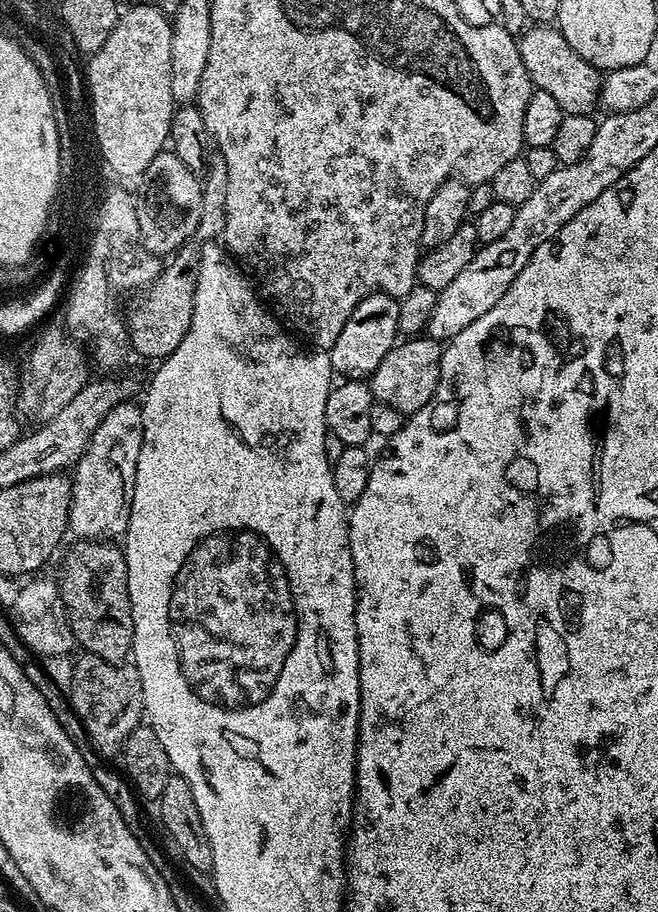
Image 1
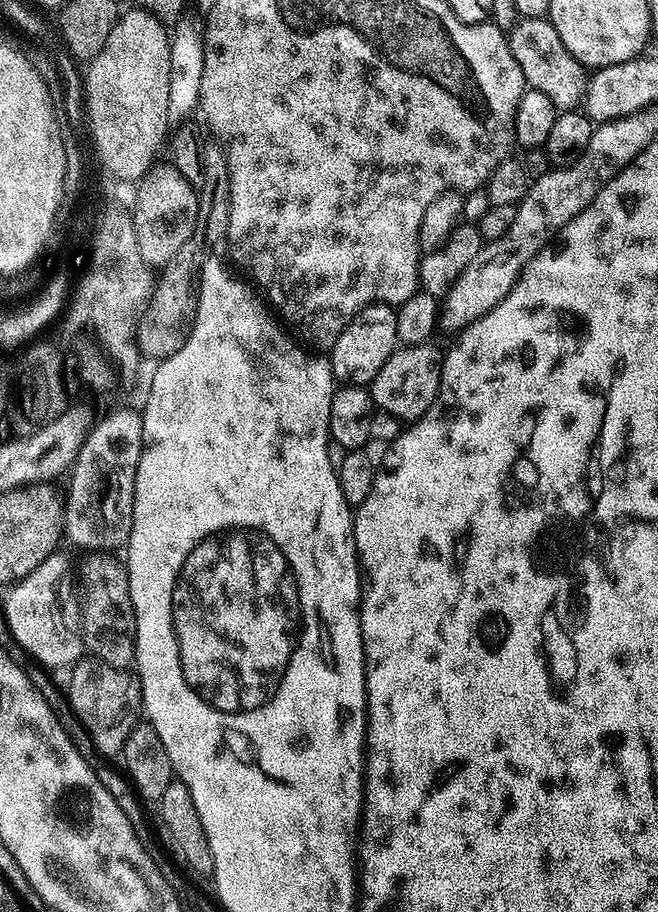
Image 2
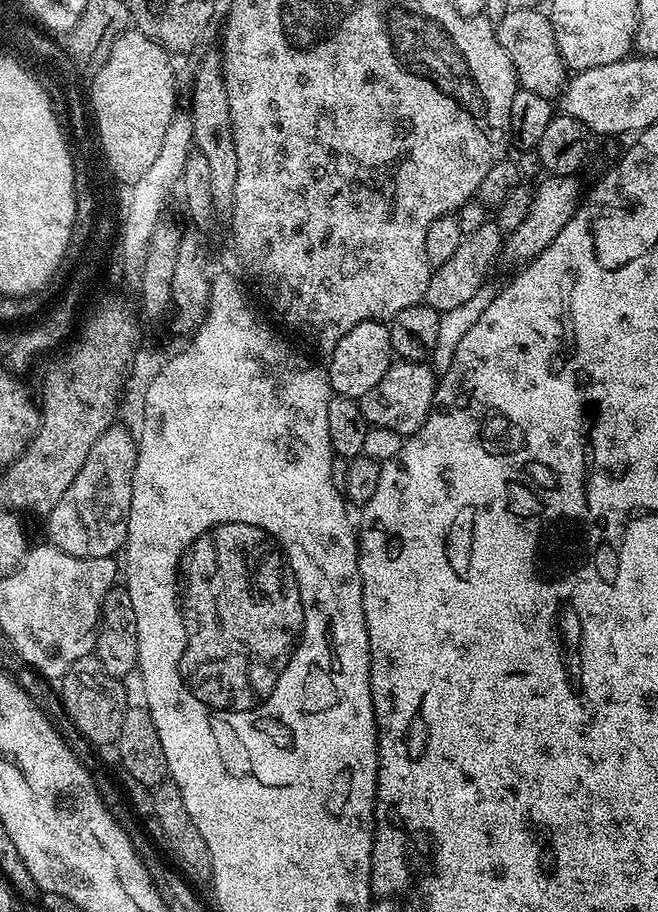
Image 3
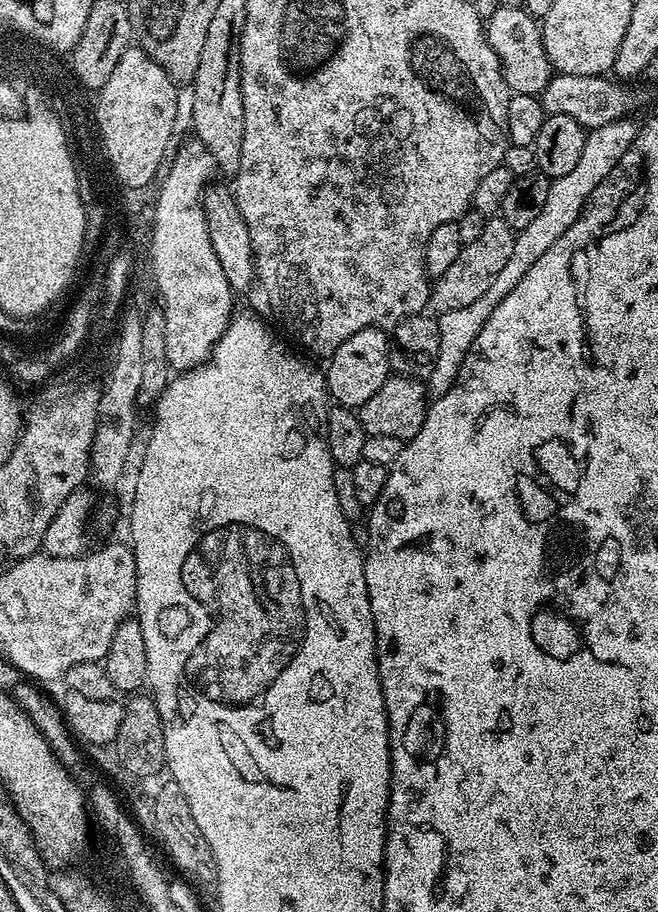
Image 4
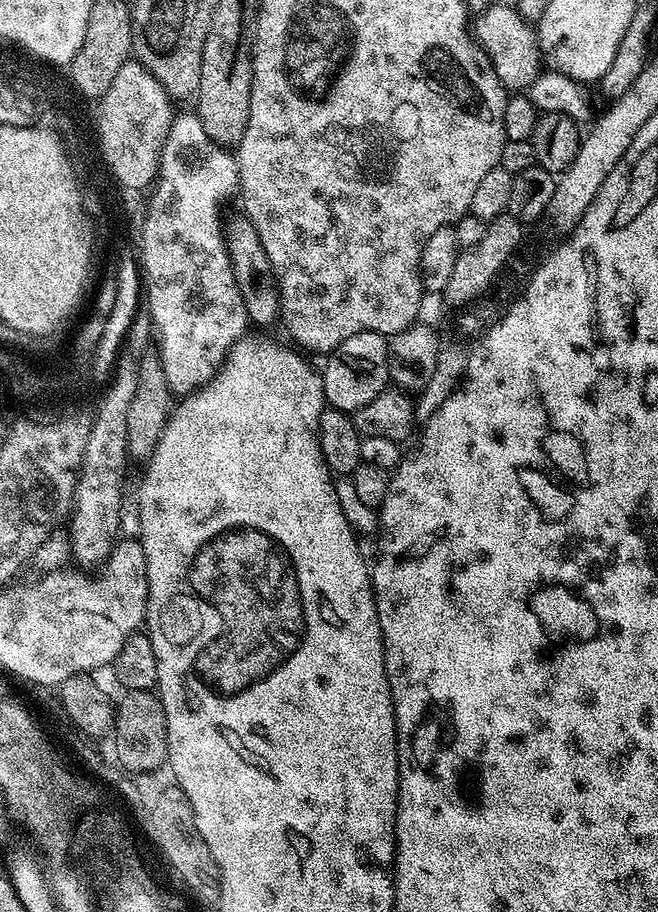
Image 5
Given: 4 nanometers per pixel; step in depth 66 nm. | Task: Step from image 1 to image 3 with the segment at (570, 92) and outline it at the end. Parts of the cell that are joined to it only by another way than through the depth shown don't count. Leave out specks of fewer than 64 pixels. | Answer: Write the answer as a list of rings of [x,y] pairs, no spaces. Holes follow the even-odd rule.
[[[539,7],[526,10],[509,8],[505,16],[495,25],[496,37],[498,42],[502,42],[502,50],[506,50],[506,55],[514,66],[517,85],[530,90],[530,94],[542,94],[542,98],[555,101],[563,92],[570,72],[558,50],[552,21],[540,11]]]

